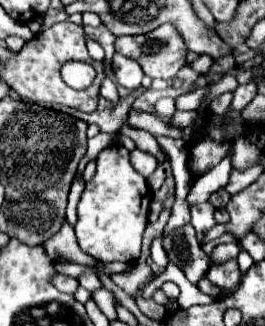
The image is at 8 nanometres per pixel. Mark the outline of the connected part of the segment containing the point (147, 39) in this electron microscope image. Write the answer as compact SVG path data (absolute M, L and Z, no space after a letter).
M162 25L146 35L122 35L116 39L116 53L140 63L152 79L174 79L186 65L186 45L172 25Z

